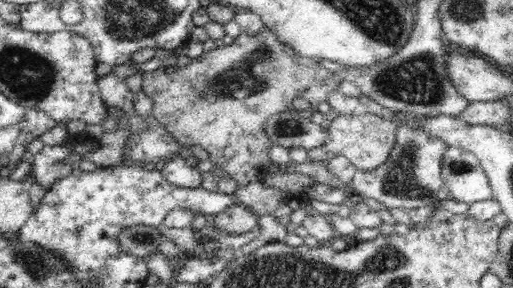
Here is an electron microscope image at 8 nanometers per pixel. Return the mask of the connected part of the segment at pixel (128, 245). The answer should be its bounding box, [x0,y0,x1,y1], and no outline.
[117,225,165,258]

